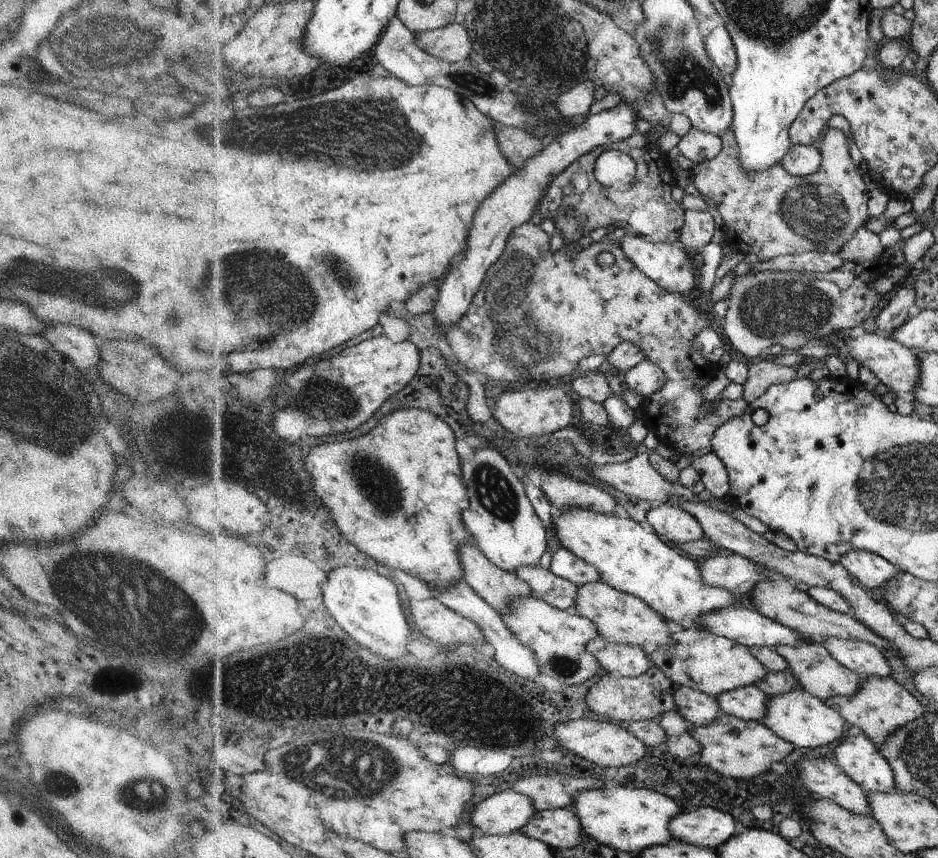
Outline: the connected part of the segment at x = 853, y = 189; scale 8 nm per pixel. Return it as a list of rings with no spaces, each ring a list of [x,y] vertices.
[[[837,122],[835,124],[830,124],[824,131],[824,136],[820,139],[821,142],[818,142],[819,152],[821,154],[821,163],[820,163],[820,172],[815,172],[813,175],[805,176],[805,177],[795,177],[790,176],[788,172],[784,170],[781,164],[776,164],[776,166],[772,166],[772,168],[768,168],[764,172],[756,172],[756,174],[752,174],[752,172],[748,172],[747,169],[744,169],[743,164],[740,161],[740,148],[739,142],[736,141],[735,133],[732,128],[728,128],[728,130],[721,135],[722,139],[722,152],[713,158],[712,160],[706,160],[706,162],[701,162],[697,164],[694,169],[690,170],[690,174],[692,178],[694,178],[694,186],[697,188],[698,192],[700,192],[701,196],[704,199],[713,200],[717,206],[718,212],[720,212],[722,216],[723,222],[723,234],[724,234],[724,242],[727,246],[731,247],[734,250],[739,250],[746,253],[755,253],[756,256],[760,257],[763,261],[766,260],[776,260],[778,256],[784,256],[788,253],[804,253],[804,252],[824,252],[824,253],[832,253],[836,255],[836,252],[839,252],[840,248],[844,246],[844,244],[849,241],[852,236],[856,236],[856,232],[859,231],[860,227],[864,227],[868,224],[869,220],[872,220],[872,216],[867,208],[867,202],[870,198],[870,192],[868,192],[866,188],[866,175],[858,168],[849,152],[849,131],[847,126]]]

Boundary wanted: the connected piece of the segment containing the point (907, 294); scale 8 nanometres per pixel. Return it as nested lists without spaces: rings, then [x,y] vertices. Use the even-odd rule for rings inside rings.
[[[904,281],[903,285],[897,286],[887,295],[887,299],[888,304],[880,310],[875,323],[877,331],[890,336],[909,319],[910,308],[914,306],[914,300],[916,300],[914,283]]]

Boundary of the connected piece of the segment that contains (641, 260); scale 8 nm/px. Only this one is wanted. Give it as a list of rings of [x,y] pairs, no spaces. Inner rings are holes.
[[[632,235],[625,236],[621,242],[624,253],[653,281],[656,281],[660,288],[685,296],[697,286],[700,262],[698,258],[693,261],[684,248],[679,248],[673,243],[652,243],[644,237],[633,237]]]

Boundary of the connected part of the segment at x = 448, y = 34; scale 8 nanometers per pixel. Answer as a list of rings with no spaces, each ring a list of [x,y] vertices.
[[[451,24],[447,27],[416,33],[416,42],[428,54],[450,61],[451,63],[469,62],[474,58],[471,36],[463,24]]]

